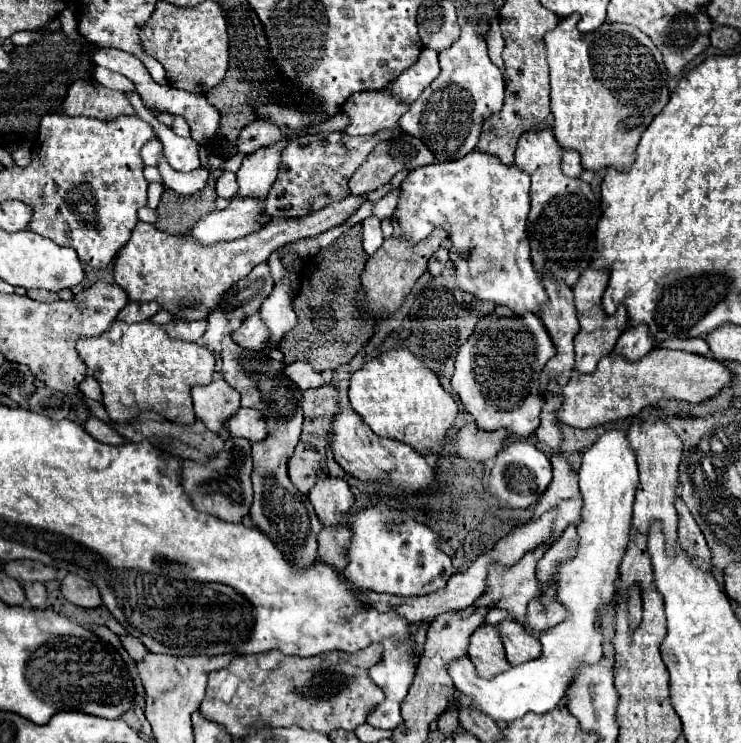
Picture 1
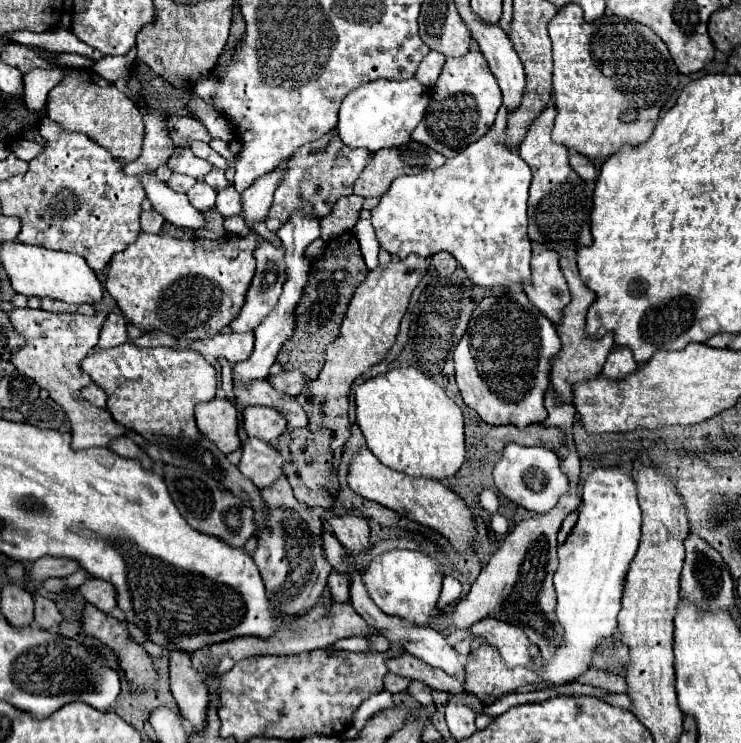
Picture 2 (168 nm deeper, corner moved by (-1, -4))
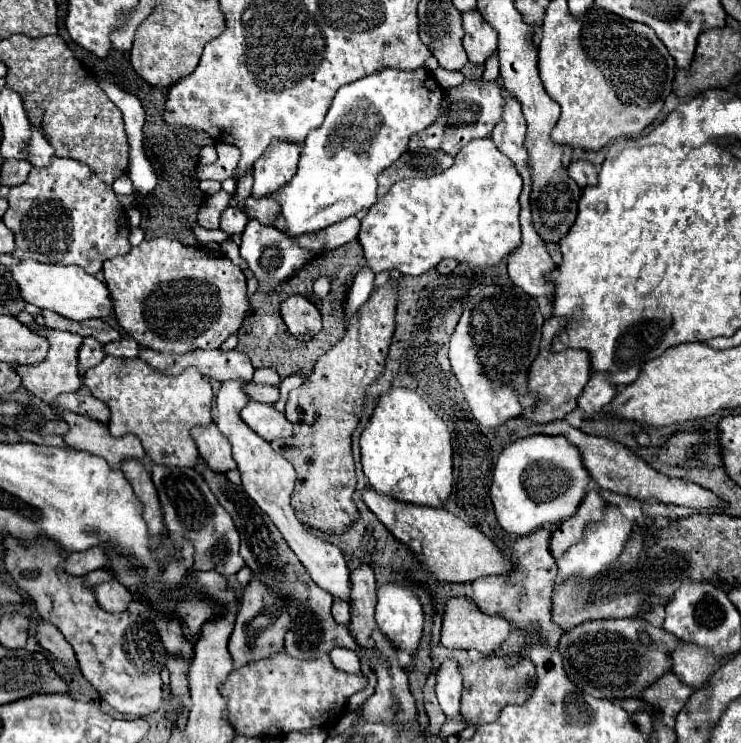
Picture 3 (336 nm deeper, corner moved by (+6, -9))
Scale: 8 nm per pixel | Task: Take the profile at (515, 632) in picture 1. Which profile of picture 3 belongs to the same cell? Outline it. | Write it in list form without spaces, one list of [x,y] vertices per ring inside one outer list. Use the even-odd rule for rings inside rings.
[[[448,597],[446,607],[444,607],[444,619],[442,619],[442,645],[450,649],[474,649],[480,651],[482,655],[492,655],[500,651],[502,641],[510,633],[510,623],[504,617],[498,615],[488,615],[478,605],[464,597]]]

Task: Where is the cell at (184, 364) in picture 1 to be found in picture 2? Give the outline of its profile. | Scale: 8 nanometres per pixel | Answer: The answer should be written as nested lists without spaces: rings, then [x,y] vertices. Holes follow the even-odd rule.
[[[125,342],[85,356],[81,368],[105,390],[107,410],[113,420],[135,430],[145,440],[155,442],[157,438],[153,436],[201,438],[193,418],[193,408],[215,396],[217,374],[199,352],[179,348],[141,348],[133,342]]]

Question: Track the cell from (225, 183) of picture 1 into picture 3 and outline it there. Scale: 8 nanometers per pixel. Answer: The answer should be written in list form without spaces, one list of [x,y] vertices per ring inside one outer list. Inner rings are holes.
[[[228,207],[228,209],[222,213],[220,229],[226,231],[228,235],[236,235],[236,233],[240,235],[240,233],[244,231],[246,223],[248,223],[248,217],[246,217],[244,211],[240,211],[240,209],[230,209],[230,207]]]

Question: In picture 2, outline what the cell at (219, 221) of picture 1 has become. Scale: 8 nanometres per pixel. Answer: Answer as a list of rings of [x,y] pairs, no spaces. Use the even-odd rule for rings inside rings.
[[[281,164],[281,168],[277,172],[273,172],[273,176],[263,176],[261,180],[253,182],[243,194],[241,194],[241,202],[243,202],[243,210],[241,210],[241,218],[245,220],[245,224],[249,228],[253,228],[253,224],[267,220],[269,208],[271,208],[271,200],[273,200],[273,192],[275,186],[281,180],[281,172],[283,172],[285,164]]]

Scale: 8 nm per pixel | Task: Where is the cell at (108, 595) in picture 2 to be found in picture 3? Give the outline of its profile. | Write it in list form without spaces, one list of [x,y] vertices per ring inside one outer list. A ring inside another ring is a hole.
[[[116,579],[100,583],[98,587],[94,587],[94,593],[96,593],[96,599],[98,599],[100,607],[110,611],[110,613],[126,611],[128,603],[134,601],[132,593],[120,581],[116,581]]]

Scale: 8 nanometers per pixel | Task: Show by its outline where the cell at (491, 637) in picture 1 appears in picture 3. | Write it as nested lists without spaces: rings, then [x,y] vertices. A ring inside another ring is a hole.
[[[482,657],[476,663],[470,663],[468,667],[464,667],[462,677],[464,677],[464,691],[462,691],[460,713],[468,725],[484,725],[484,723],[496,721],[500,709],[508,703],[522,705],[526,699],[530,699],[538,681],[536,665],[528,657],[522,657],[516,663],[504,657],[490,657],[490,659]]]

